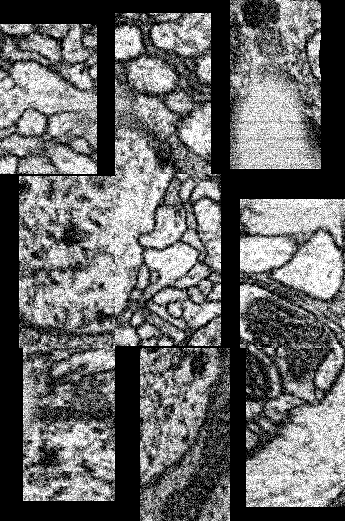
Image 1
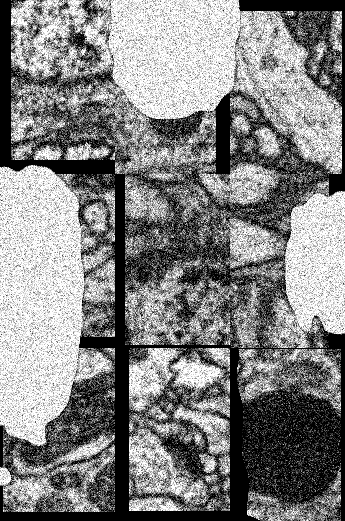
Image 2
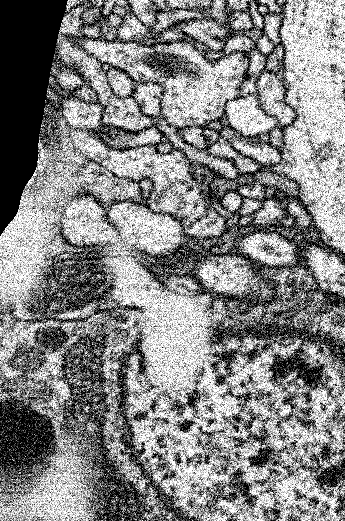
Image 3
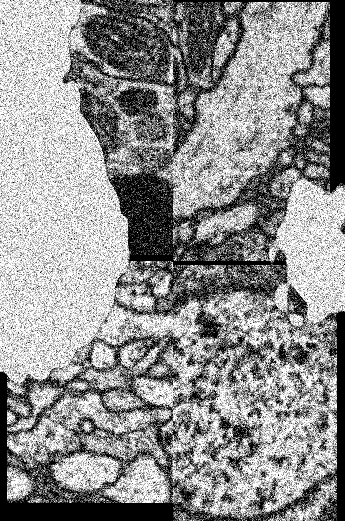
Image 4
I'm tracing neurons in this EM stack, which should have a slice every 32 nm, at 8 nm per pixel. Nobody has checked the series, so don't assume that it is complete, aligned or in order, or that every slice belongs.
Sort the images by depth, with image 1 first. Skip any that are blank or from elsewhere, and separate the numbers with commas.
1, 4, 3, 2

